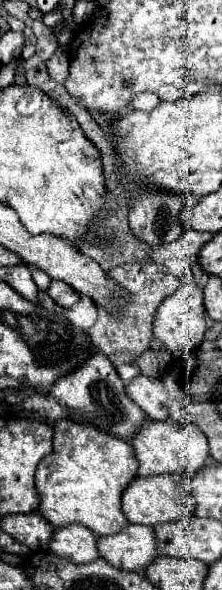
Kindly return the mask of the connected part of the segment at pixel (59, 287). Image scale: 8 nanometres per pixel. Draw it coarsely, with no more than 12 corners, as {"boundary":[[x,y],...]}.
{"boundary":[[51,281],[47,295],[63,309],[73,307],[79,295],[63,281]]}

